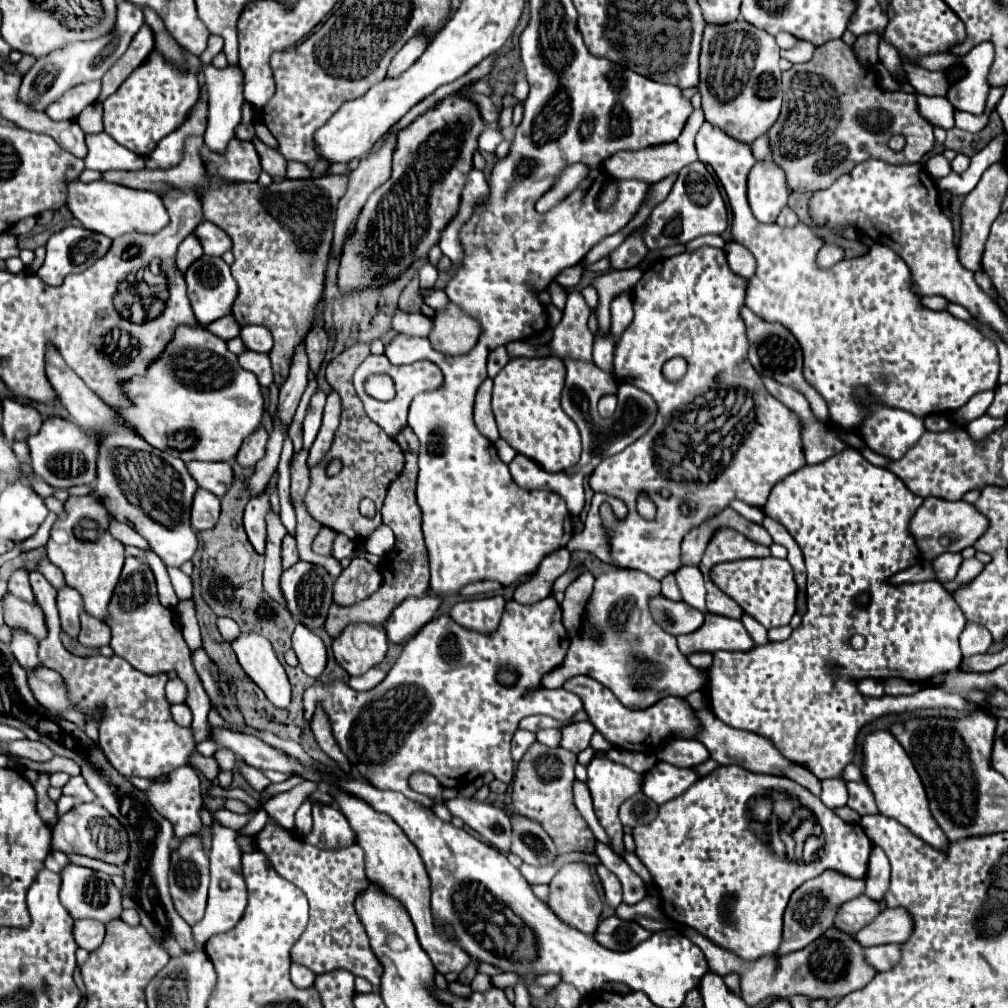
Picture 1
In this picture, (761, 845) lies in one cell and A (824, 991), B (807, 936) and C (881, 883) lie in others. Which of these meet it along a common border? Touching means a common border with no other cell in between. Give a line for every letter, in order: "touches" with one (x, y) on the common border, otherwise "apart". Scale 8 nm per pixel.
A: touches (728, 949)
B: touches (798, 887)
C: touches (867, 862)

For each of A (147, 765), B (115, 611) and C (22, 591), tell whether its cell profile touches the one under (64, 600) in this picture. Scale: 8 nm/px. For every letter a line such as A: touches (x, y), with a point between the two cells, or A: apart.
A: touches (58, 611)
B: apart
C: apart

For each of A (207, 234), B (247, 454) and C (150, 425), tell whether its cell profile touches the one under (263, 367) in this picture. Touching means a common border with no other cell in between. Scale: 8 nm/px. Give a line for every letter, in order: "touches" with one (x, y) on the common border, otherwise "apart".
A: apart
B: apart
C: touches (249, 371)

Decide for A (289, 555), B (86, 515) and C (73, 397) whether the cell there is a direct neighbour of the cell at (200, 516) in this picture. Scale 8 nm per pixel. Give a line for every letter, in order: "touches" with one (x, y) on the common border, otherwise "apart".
A: apart
B: apart
C: touches (189, 513)

